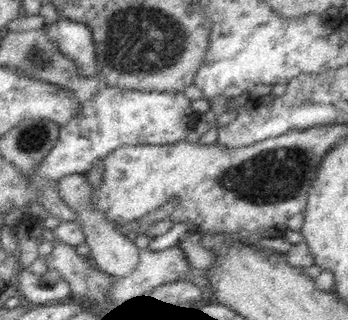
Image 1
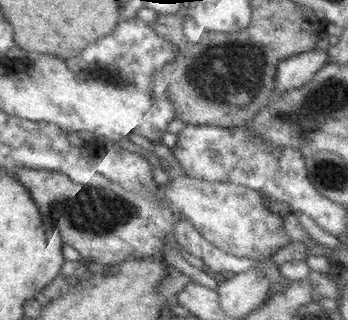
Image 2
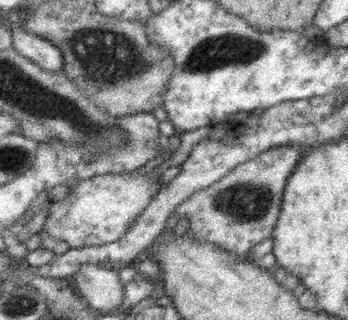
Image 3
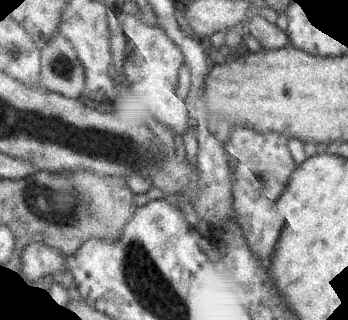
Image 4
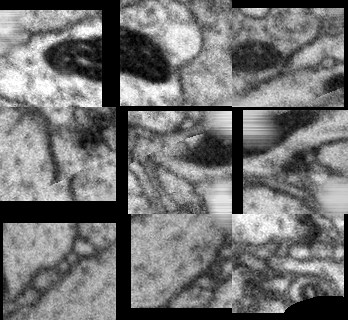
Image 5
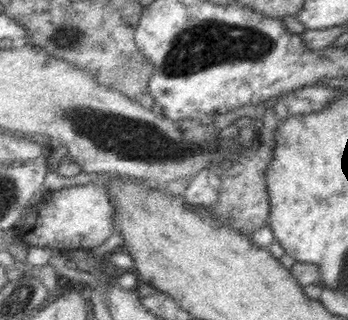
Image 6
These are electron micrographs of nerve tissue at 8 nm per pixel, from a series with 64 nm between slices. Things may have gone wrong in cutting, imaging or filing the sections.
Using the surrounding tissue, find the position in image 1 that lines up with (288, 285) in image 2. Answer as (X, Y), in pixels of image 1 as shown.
(73, 248)

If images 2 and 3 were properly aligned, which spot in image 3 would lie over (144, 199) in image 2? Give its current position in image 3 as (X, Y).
(196, 189)

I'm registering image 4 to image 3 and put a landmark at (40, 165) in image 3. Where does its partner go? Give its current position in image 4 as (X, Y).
(91, 83)

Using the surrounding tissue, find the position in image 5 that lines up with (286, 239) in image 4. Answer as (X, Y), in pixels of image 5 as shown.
(39, 161)

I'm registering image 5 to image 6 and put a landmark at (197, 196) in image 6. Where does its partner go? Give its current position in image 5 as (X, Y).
(159, 200)

